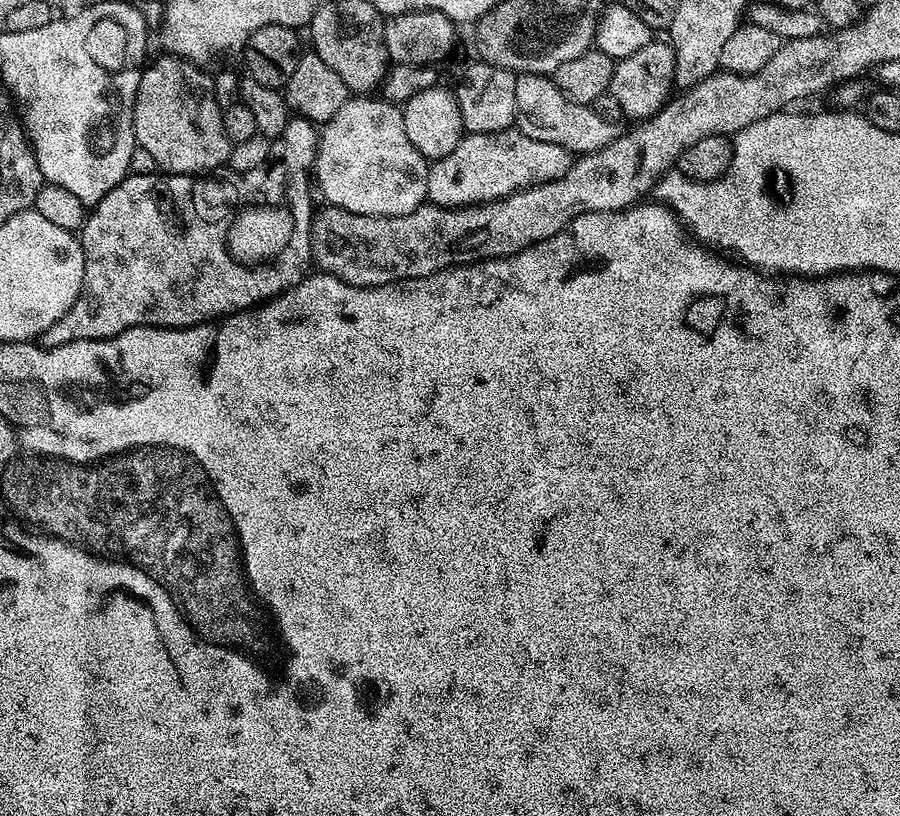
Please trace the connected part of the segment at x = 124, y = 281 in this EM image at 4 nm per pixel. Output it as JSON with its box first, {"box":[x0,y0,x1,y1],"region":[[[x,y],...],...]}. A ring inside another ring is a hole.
{"box":[39,118,319,348],"region":[[[292,118],[289,119],[280,136],[271,141],[268,160],[262,166],[258,166],[258,170],[250,170],[243,174],[228,174],[225,180],[200,179],[179,174],[153,174],[151,176],[129,174],[125,176],[118,186],[114,186],[114,190],[110,190],[110,194],[106,194],[87,213],[87,219],[78,232],[82,254],[85,255],[85,273],[81,293],[78,294],[77,301],[74,302],[74,306],[70,307],[69,312],[39,336],[40,347],[57,348],[75,340],[111,340],[114,336],[121,336],[126,330],[141,326],[195,328],[197,324],[216,322],[237,312],[251,310],[281,296],[289,288],[295,288],[296,285],[301,284],[314,264],[312,254],[314,211],[312,212],[312,192],[308,189],[308,180],[310,184],[310,177],[313,175],[316,162],[316,147],[319,144],[317,125],[303,118]]]}

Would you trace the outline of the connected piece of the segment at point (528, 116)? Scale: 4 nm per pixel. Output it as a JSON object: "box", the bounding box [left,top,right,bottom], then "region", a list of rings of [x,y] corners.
{"box":[514,72,622,154],"region":[[[525,72],[517,75],[514,86],[516,103],[515,127],[522,134],[538,142],[554,142],[573,154],[597,152],[622,135],[620,124],[607,124],[605,119],[595,114],[587,104],[570,102],[562,90],[547,75],[538,72]]]}

